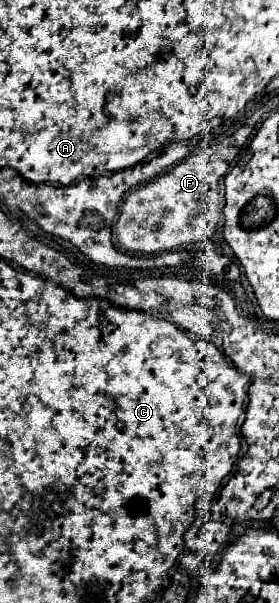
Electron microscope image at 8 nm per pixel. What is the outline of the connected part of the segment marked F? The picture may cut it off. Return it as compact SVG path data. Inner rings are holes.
M226 137L218 145L188 155L188 159L154 181L132 189L116 221L120 247L134 253L162 253L212 237L222 211L218 185L236 155L238 147L232 143L232 137Z

